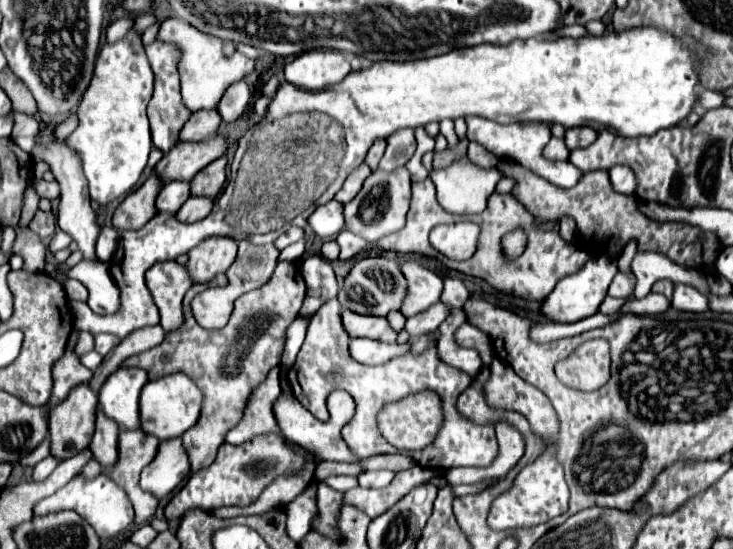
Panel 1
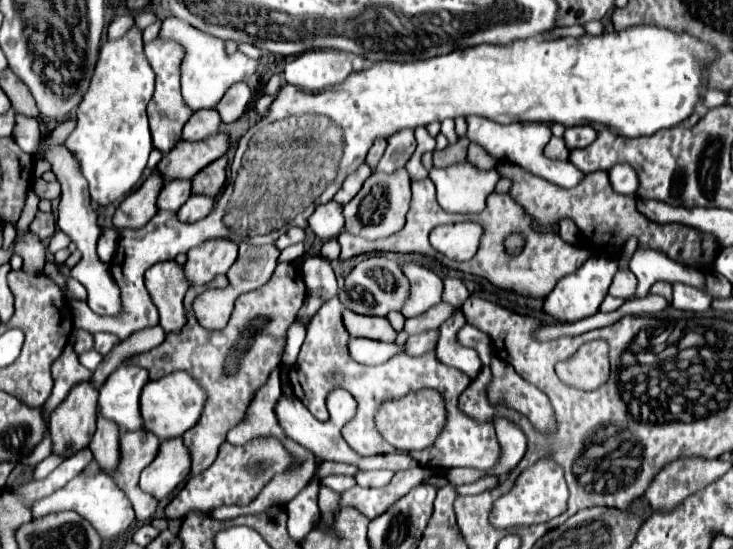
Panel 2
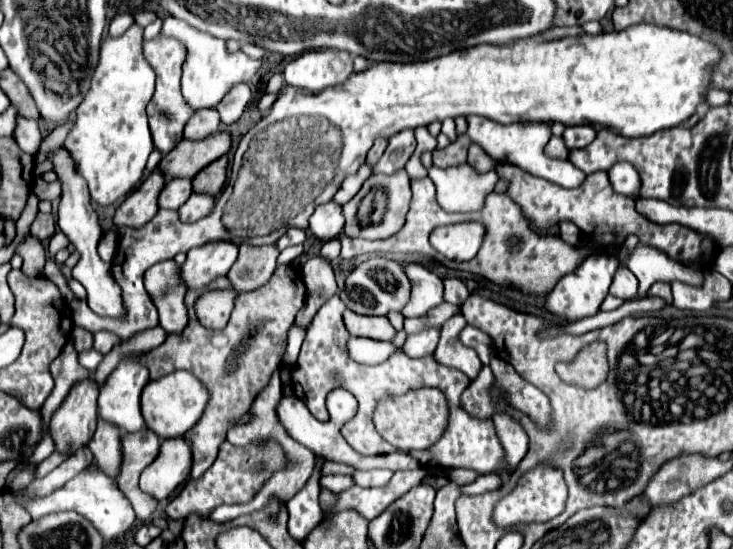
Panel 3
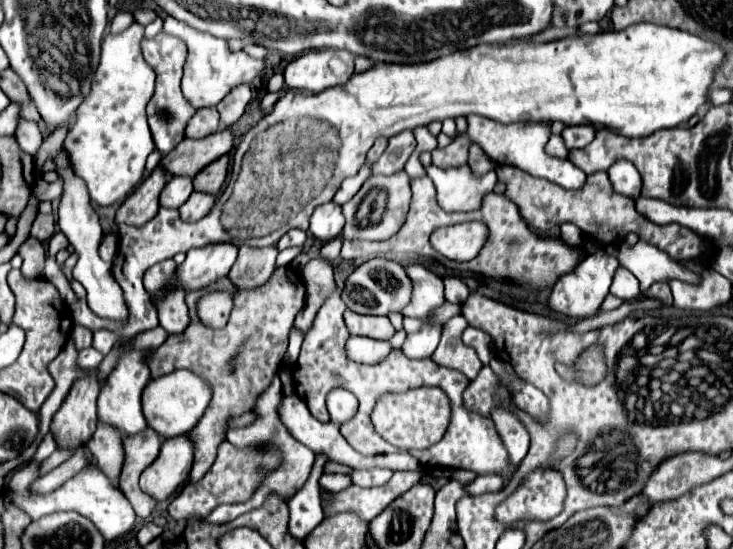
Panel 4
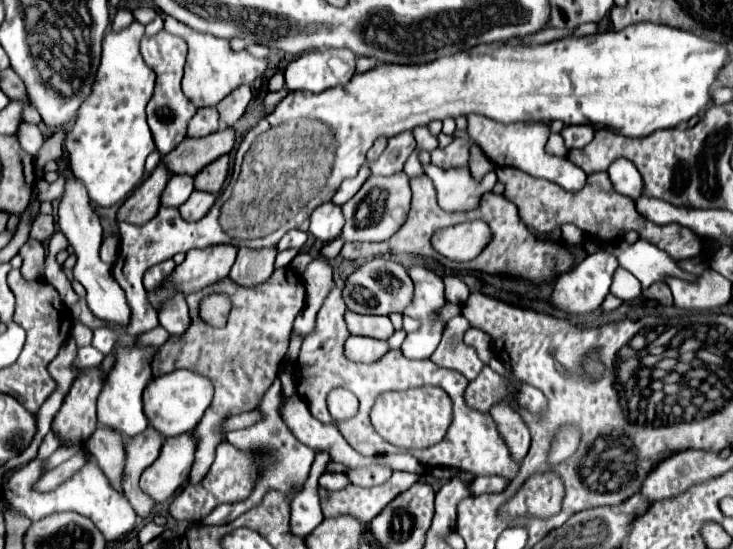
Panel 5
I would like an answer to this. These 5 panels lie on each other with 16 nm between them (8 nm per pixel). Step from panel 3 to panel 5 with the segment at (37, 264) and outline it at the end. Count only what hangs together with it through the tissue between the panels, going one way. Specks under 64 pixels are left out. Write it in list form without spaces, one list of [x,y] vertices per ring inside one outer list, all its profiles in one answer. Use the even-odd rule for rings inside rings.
[[[28,238],[28,242],[18,252],[24,258],[22,276],[26,280],[42,280],[44,278],[44,246],[38,240]]]

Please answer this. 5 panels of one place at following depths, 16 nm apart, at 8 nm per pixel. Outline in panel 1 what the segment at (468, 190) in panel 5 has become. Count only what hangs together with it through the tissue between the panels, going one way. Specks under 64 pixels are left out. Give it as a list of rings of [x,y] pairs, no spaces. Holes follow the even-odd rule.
[[[462,156],[462,158],[456,158],[444,170],[430,172],[430,178],[436,184],[438,202],[446,212],[450,212],[450,214],[480,214],[486,208],[490,194],[496,190],[496,184],[504,178],[504,174],[496,166],[482,168],[474,162],[470,162],[468,156]]]

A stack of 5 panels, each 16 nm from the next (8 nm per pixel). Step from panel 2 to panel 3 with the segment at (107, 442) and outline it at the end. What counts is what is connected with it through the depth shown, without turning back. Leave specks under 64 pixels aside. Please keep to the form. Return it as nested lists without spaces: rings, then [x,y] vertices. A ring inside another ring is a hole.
[[[100,418],[96,434],[92,436],[88,448],[92,450],[94,460],[100,466],[100,470],[114,478],[118,468],[120,468],[120,460],[122,460],[120,430],[114,424],[110,424],[110,422]]]

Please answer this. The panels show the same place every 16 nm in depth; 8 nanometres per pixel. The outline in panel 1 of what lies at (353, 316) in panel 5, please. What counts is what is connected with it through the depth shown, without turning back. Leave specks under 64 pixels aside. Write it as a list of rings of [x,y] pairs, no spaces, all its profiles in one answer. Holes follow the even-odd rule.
[[[342,310],[342,324],[350,337],[372,338],[380,342],[396,342],[396,332],[390,328],[386,318],[360,315],[351,310]]]

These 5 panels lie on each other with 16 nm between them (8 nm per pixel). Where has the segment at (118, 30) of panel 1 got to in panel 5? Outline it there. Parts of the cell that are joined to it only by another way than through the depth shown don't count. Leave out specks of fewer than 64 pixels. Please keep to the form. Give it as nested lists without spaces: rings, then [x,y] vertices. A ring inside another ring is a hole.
[[[118,10],[116,18],[112,20],[112,32],[120,32],[124,28],[128,28],[128,24],[132,24],[134,18],[132,18],[132,12],[128,10]]]

